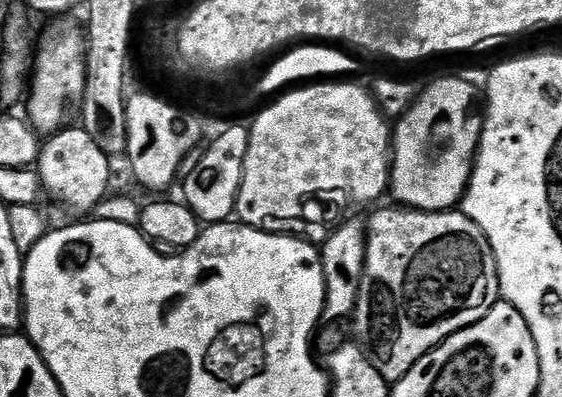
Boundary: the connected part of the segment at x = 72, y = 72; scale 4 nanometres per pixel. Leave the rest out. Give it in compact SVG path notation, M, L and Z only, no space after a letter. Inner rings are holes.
M64 19L55 20L58 22L56 22L55 25L52 26L51 29L48 30L47 33L43 35L42 46L40 46L39 49L37 46L36 56L33 58L32 61L32 80L29 82L28 85L28 97L30 93L30 114L28 114L28 120L30 124L34 126L35 130L37 130L37 132L42 135L53 135L57 133L59 129L63 128L63 126L67 124L66 112L69 111L70 104L72 104L73 101L77 99L77 97L79 100L79 98L81 98L83 94L85 94L86 92L86 46L88 44L88 38L84 32L83 26L79 24L79 22L77 25L77 23L74 21L60 21L60 20L64 20Z

